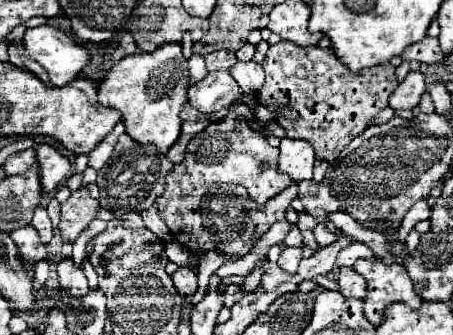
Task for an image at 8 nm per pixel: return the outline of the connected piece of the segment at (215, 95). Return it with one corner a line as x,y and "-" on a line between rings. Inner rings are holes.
226,71
208,73
206,79
188,89
188,101
202,113
220,111
244,97
244,89

